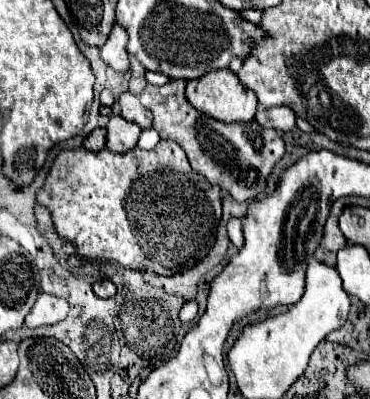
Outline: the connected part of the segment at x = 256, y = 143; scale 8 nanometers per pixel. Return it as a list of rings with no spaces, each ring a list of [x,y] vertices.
[[[170,79],[162,87],[146,85],[140,99],[152,113],[152,127],[160,139],[176,141],[188,155],[188,161],[196,173],[202,173],[210,183],[222,187],[238,201],[250,201],[260,193],[266,193],[266,179],[276,161],[284,155],[284,141],[278,131],[252,123],[218,123],[216,119],[194,111],[184,95],[186,81]]]

